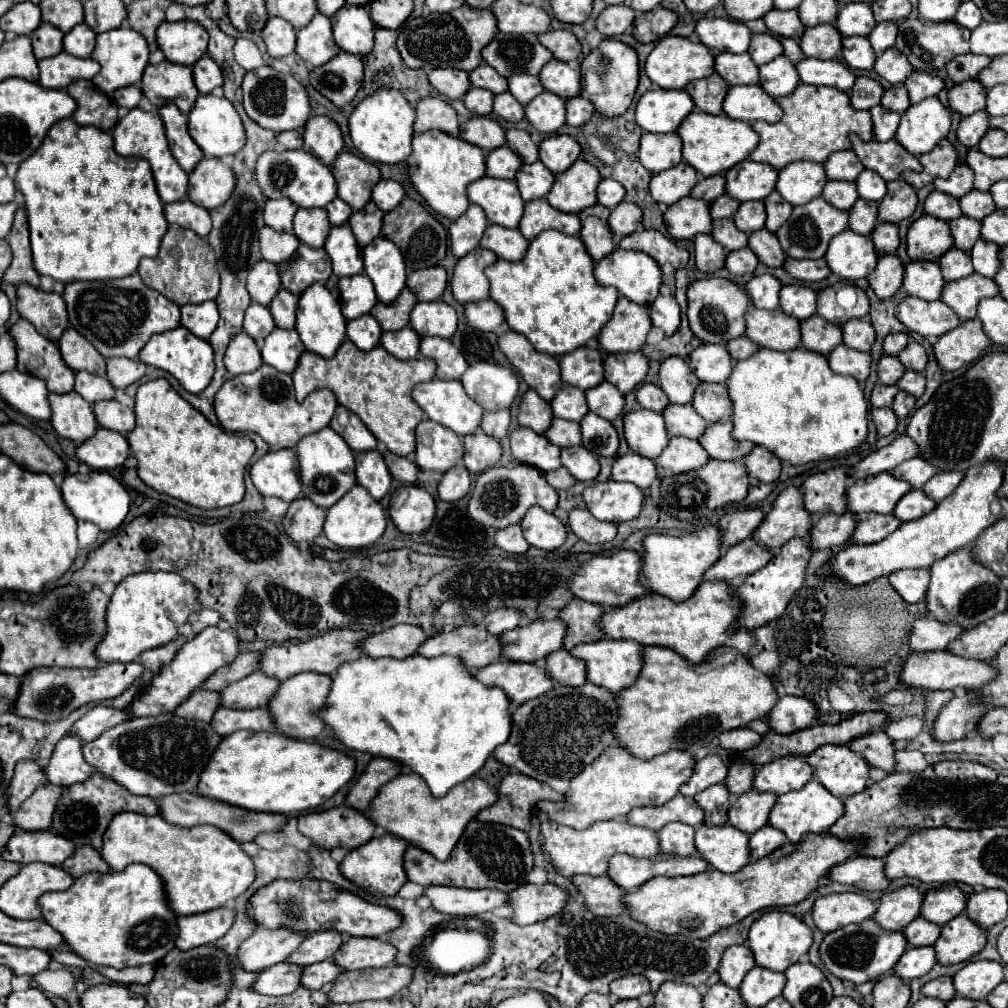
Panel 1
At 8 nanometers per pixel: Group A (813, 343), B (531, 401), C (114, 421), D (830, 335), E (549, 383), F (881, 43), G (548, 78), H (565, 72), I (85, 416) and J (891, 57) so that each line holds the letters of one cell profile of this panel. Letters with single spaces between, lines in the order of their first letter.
A D
B
C
E
F
G H
I
J

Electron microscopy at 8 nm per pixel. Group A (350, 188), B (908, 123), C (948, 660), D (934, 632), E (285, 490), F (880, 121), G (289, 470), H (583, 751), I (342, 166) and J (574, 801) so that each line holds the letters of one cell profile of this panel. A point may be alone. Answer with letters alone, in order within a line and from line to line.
A I
B
C
D
E G
F
H
J

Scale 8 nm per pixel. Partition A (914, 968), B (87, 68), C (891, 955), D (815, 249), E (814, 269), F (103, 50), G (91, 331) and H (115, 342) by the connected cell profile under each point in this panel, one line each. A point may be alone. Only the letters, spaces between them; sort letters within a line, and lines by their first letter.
A
B
C
D
E
F
G H

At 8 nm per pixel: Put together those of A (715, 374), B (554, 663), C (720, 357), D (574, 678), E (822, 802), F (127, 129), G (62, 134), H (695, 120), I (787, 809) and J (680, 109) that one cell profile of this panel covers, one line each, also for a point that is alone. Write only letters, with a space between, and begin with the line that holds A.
A C
B D
E I
F
G
H
J

